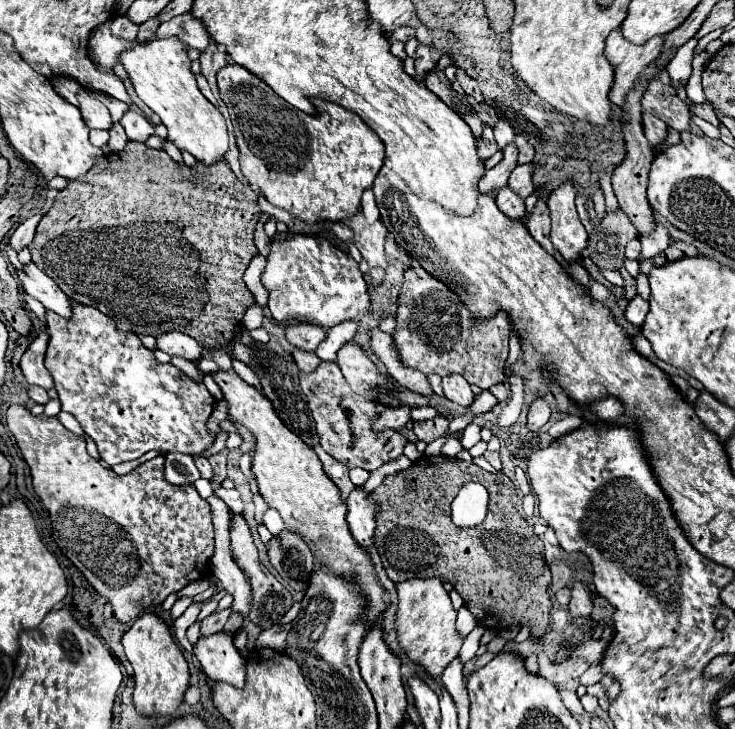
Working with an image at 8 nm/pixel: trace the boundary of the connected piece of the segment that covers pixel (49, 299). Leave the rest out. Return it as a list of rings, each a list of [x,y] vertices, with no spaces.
[[[35,263],[27,265],[25,271],[17,271],[17,275],[19,275],[19,281],[21,281],[25,293],[29,293],[37,301],[41,301],[45,305],[45,309],[49,309],[49,311],[53,311],[65,319],[73,317],[71,299]]]

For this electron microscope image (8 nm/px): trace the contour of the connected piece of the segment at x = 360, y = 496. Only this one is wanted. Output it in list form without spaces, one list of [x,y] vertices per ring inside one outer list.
[[[355,487],[347,497],[347,523],[357,539],[357,543],[367,549],[373,543],[373,531],[375,531],[375,515],[377,515],[377,503],[371,499],[371,493],[367,493],[363,487]]]

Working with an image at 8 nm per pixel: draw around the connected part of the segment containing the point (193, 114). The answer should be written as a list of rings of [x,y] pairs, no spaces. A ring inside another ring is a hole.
[[[175,37],[153,39],[151,43],[137,43],[131,51],[121,55],[121,65],[129,73],[135,93],[139,99],[161,117],[167,127],[167,141],[171,141],[179,151],[191,153],[199,163],[213,165],[229,149],[229,137],[225,119],[199,91],[195,75],[191,73],[191,59],[187,57],[187,45]]]

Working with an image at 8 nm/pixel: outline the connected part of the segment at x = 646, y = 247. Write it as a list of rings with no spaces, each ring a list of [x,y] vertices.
[[[653,217],[653,219],[655,219],[655,231],[649,233],[649,235],[641,235],[641,237],[639,237],[639,241],[641,241],[641,245],[643,245],[641,259],[651,259],[651,257],[663,253],[663,251],[669,247],[669,243],[671,243],[667,225],[661,223],[657,217]]]

